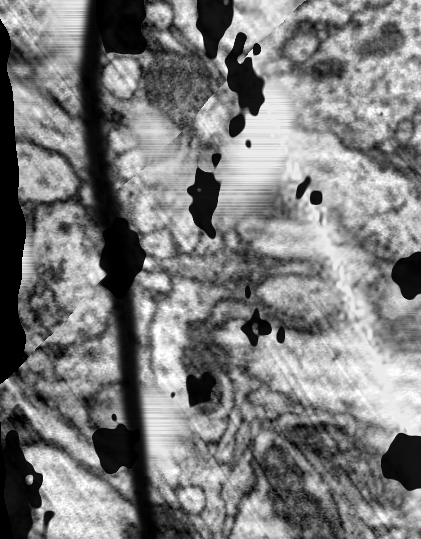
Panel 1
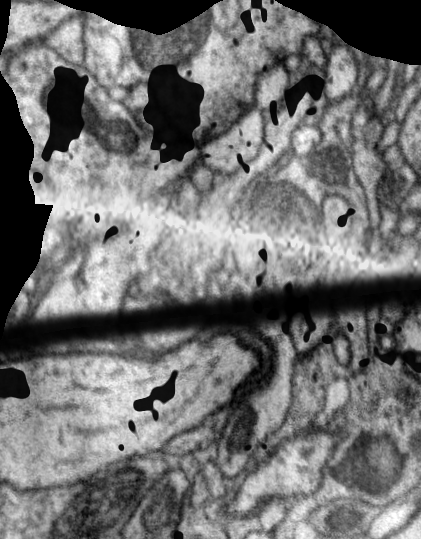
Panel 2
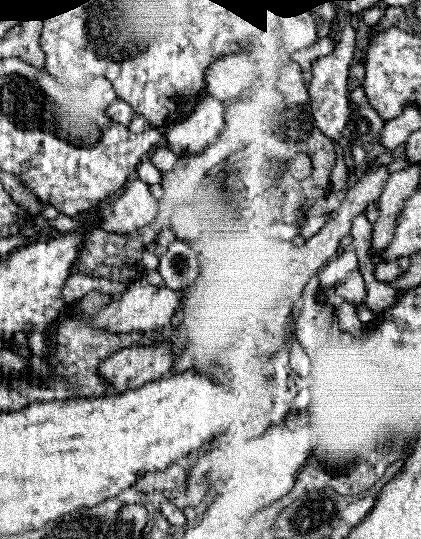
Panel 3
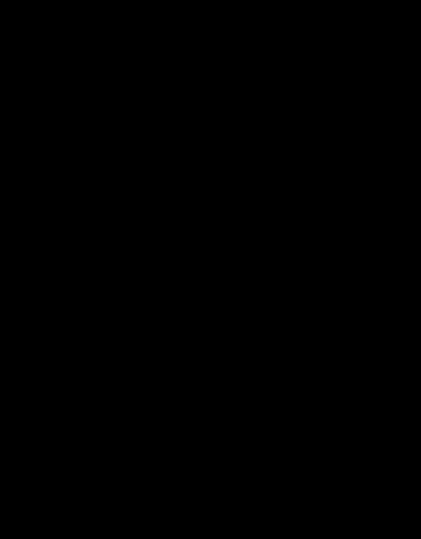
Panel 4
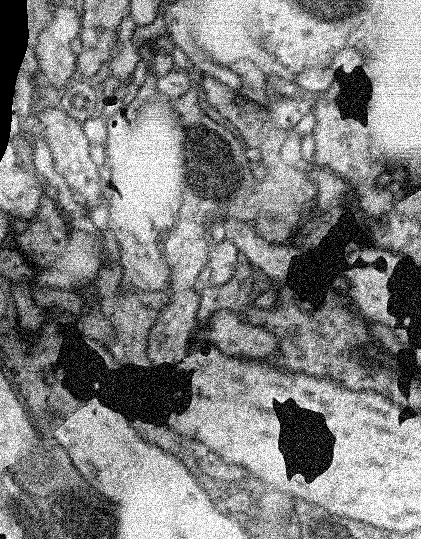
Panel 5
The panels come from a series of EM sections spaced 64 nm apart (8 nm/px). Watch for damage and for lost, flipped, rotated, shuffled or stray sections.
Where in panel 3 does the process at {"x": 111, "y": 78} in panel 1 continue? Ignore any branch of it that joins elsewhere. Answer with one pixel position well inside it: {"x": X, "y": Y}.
{"x": 301, "y": 167}

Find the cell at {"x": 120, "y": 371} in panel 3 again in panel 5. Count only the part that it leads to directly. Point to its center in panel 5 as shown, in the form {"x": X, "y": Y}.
{"x": 238, "y": 340}

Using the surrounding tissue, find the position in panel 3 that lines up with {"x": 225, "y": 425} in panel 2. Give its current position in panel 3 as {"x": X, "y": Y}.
{"x": 189, "y": 465}

